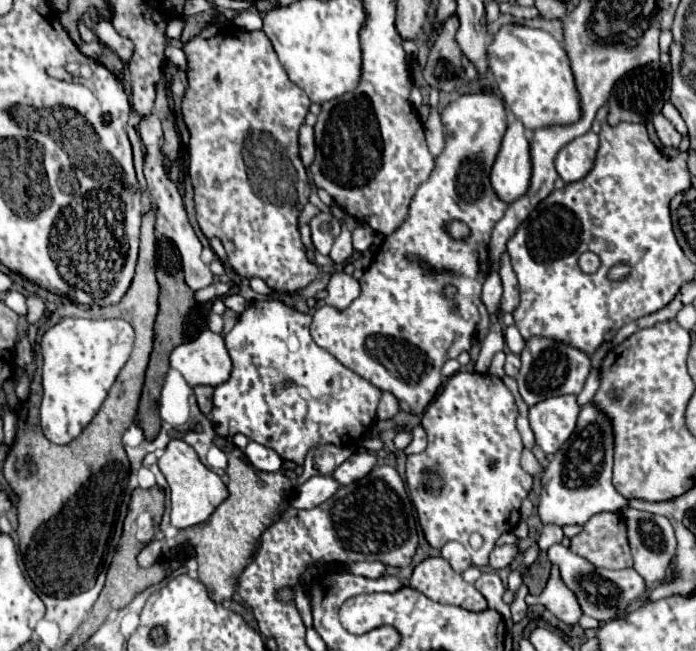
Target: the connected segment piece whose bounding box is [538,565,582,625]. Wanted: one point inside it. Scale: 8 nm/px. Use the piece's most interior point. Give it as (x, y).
(557, 598)

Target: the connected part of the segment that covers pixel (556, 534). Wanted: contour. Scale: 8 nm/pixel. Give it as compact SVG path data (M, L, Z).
M552 523L544 525L544 527L542 527L542 531L540 531L540 537L538 537L538 547L540 547L540 551L546 551L550 545L560 543L560 541L562 541L562 537L564 537L562 527L552 525Z

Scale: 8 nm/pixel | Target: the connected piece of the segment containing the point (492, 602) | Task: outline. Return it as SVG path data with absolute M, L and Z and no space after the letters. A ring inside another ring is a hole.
M482 573L474 585L486 597L490 609L496 609L500 615L504 615L504 619L510 617L510 607L502 601L504 585L496 573Z

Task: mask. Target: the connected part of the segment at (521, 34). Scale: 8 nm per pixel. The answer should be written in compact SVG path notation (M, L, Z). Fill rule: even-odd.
M506 25L488 45L488 59L506 107L526 129L536 131L552 125L572 125L580 119L580 95L568 55L550 33L524 25Z

